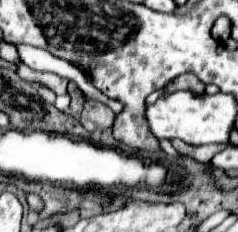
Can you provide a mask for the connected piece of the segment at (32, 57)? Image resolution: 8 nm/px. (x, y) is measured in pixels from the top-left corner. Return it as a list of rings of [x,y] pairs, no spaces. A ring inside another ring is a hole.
[[[16,44],[16,50],[18,50],[18,56],[22,58],[22,62],[26,66],[30,66],[32,70],[38,70],[38,72],[54,72],[62,78],[68,78],[72,80],[82,92],[84,96],[92,98],[92,100],[100,100],[104,102],[111,110],[114,110],[114,114],[120,113],[124,110],[124,104],[122,102],[106,98],[100,90],[96,90],[92,86],[92,82],[86,78],[84,72],[80,72],[76,66],[72,66],[70,62],[62,60],[62,58],[56,58],[54,54],[50,54],[48,50],[42,50],[42,48],[34,48],[34,46],[28,46],[28,44]]]

